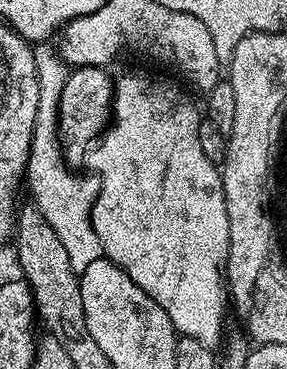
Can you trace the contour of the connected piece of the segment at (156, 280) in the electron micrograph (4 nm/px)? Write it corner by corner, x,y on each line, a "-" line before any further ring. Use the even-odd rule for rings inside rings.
128,74
115,79
112,112
108,129
90,154
90,166
92,162
100,173
100,190
98,186
92,199
92,223
103,257
122,268
122,272
170,316
177,335
219,347
225,333
224,264
228,261
230,220
226,216
221,171
204,151
204,142
200,139
201,107
199,110
192,103
191,96
182,87
164,78

